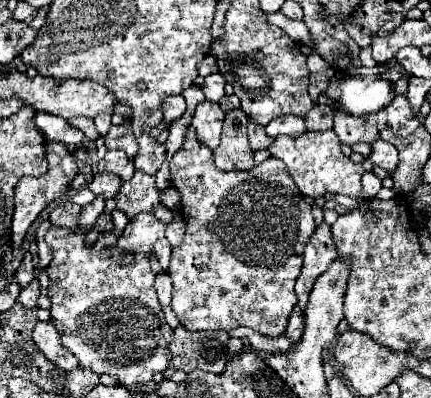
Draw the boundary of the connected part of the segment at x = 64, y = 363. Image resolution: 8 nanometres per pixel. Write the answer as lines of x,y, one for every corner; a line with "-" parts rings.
37,322
35,330
33,330
33,340
35,340
37,348
49,360
53,360
53,364
57,364
61,370
71,372
79,366
77,358
61,344
61,334
53,322

